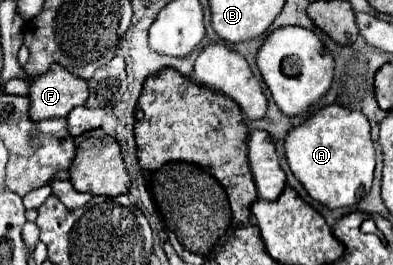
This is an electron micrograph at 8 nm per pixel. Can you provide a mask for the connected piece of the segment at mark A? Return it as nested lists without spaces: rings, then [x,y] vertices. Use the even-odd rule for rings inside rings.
[[[336,104],[326,106],[290,130],[284,146],[292,174],[326,208],[354,206],[362,190],[372,188],[376,152],[370,138],[370,122],[360,112],[350,112]]]

